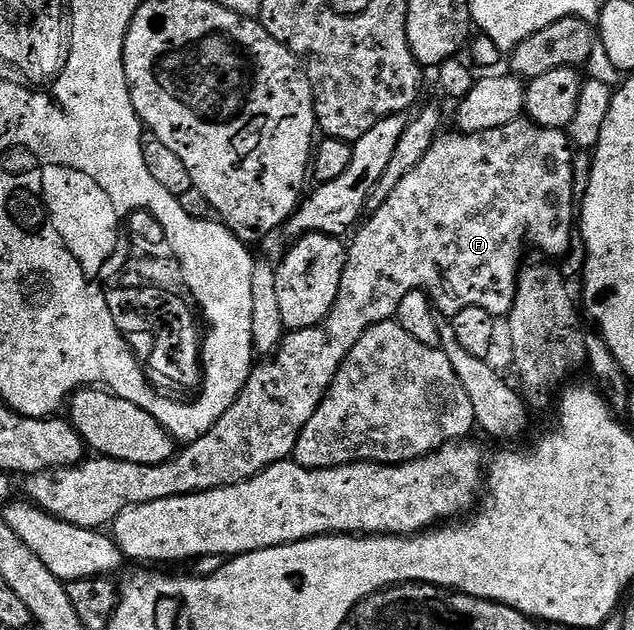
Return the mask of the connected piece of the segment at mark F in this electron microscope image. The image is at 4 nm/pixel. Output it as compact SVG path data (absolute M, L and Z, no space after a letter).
M527 119L515 121L506 127L494 127L494 131L482 131L481 133L451 132L445 132L437 137L435 143L430 147L430 151L426 151L426 155L422 155L422 163L418 163L418 167L414 167L414 171L410 171L410 175L406 175L406 179L402 179L402 183L398 183L398 187L394 187L394 191L390 191L390 199L386 199L386 203L382 203L382 207L378 207L378 211L371 213L367 220L355 230L354 236L351 238L353 241L350 241L350 248L348 250L348 262L342 271L342 287L338 287L338 299L334 303L330 315L326 315L326 319L322 319L322 323L318 323L314 327L306 327L305 329L289 332L285 336L284 342L281 343L280 348L276 350L274 360L261 360L253 368L251 375L246 379L246 383L238 395L238 399L234 399L234 403L226 411L226 415L222 415L222 419L218 419L218 423L214 423L214 427L210 427L210 431L206 431L206 435L202 435L197 441L187 442L177 452L176 456L171 457L166 463L158 463L157 465L126 463L118 459L96 455L91 458L93 461L85 459L78 465L60 465L57 469L47 469L41 473L30 473L23 478L25 493L23 496L29 502L39 505L51 517L58 518L59 521L65 521L83 529L100 531L105 527L111 526L116 517L122 515L129 505L155 503L158 500L170 499L174 496L186 496L188 493L206 492L208 489L218 489L226 485L240 484L254 476L258 476L260 472L266 471L272 464L289 460L295 454L300 433L306 427L306 423L310 423L310 415L314 415L314 411L322 403L322 399L326 395L334 375L338 375L346 355L350 355L350 351L354 351L354 343L358 343L358 339L362 339L362 335L366 335L366 331L370 327L374 327L383 321L393 320L398 311L398 303L402 303L402 298L410 295L410 291L423 289L431 297L433 306L449 319L466 307L482 307L482 311L490 311L490 315L494 315L498 319L507 318L508 312L511 311L512 304L514 303L516 278L519 277L522 262L525 260L525 258L523 259L523 241L528 237L529 243L537 245L548 256L545 257L548 259L556 259L552 257L562 256L571 247L572 237L574 241L574 210L572 208L571 193L574 149L565 130L544 129L541 125L536 125L533 121Z

